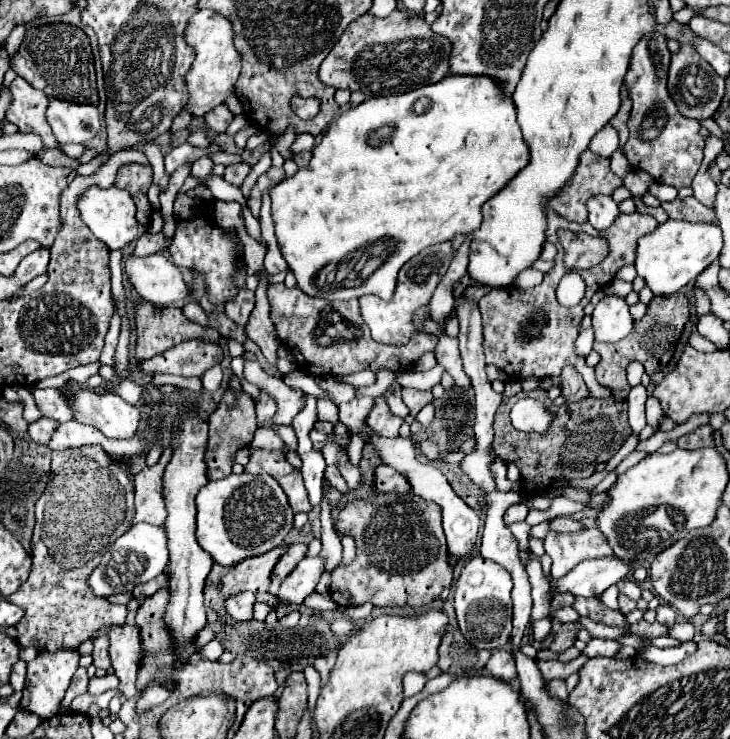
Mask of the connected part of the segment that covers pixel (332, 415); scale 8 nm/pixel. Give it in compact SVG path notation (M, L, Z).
M319 400L317 402L317 415L320 421L338 422L337 406L331 401Z

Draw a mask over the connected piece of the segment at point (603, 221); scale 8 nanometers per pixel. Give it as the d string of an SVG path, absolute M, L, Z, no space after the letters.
M593 195L587 201L587 209L589 209L589 223L599 231L607 229L619 215L617 203L609 195Z

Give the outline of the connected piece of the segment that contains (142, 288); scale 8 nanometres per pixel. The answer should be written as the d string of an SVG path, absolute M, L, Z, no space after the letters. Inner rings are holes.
M155 253L143 259L129 257L125 261L125 271L135 291L159 307L185 301L189 295L179 269L163 253Z

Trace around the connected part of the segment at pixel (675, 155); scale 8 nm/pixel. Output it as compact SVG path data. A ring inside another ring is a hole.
M649 35L635 45L631 55L631 65L625 75L625 85L629 97L633 99L633 109L629 117L629 141L621 147L633 169L647 171L655 181L671 185L675 189L691 187L695 173L703 161L705 141L699 135L697 119L687 119L679 115L675 103L667 95L667 67L669 67L669 49L663 35Z

